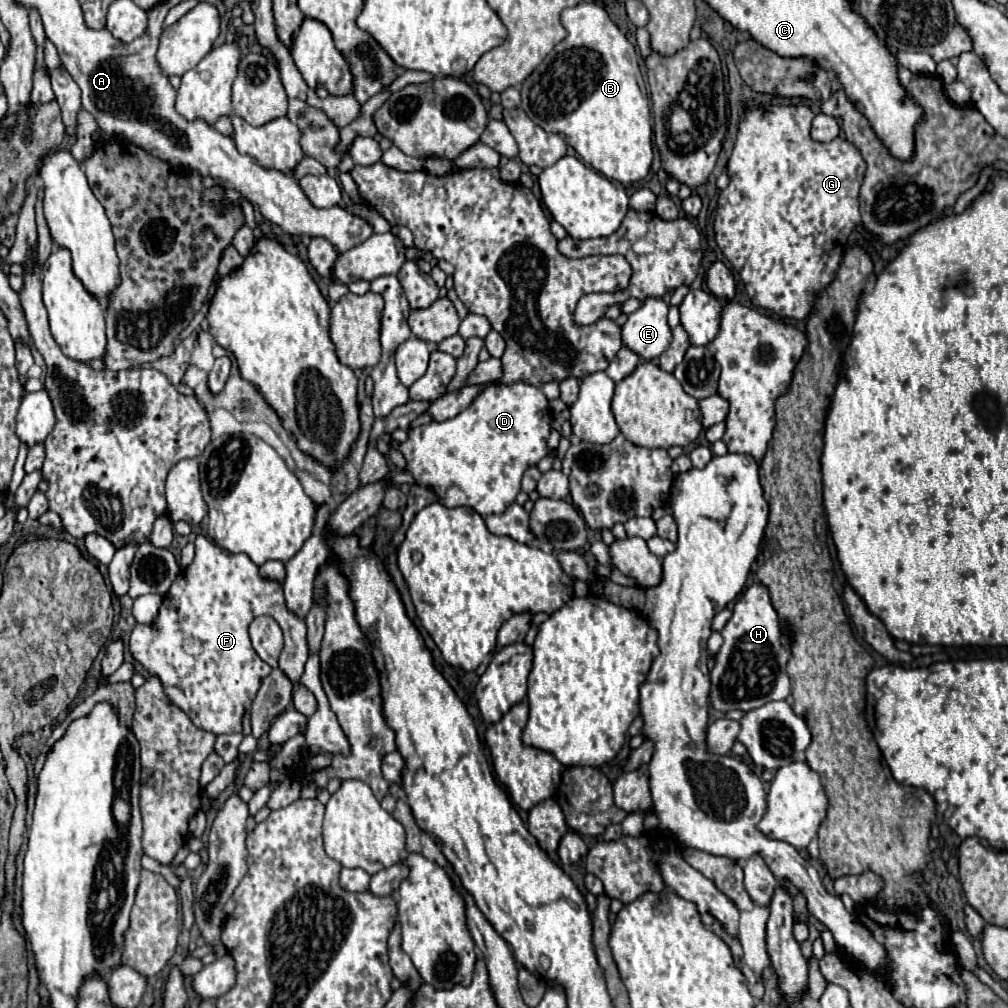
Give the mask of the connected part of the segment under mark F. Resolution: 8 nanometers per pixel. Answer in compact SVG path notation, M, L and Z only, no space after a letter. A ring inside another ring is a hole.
M197 535L193 545L195 545L195 559L191 567L187 567L183 573L177 575L175 583L163 597L163 605L159 609L157 621L153 625L139 625L139 623L135 625L129 647L131 647L133 657L149 671L149 675L157 675L163 681L163 687L171 703L187 711L187 715L197 727L211 731L215 735L241 733L243 713L249 709L251 701L255 699L261 679L273 671L271 665L267 665L251 647L251 639L247 633L249 623L259 615L271 615L279 623L279 627L283 629L283 637L285 637L285 647L283 647L283 653L279 655L279 669L287 673L287 679L291 679L293 683L299 683L305 661L309 657L309 649L305 641L307 627L303 619L287 611L285 599L283 599L283 587L277 581L263 579L259 575L259 567L247 555L243 553L231 555L223 551L219 545L215 545L209 537L203 537L203 535ZM189 637L195 637L201 641L203 645L201 653L193 655L185 651L185 641Z

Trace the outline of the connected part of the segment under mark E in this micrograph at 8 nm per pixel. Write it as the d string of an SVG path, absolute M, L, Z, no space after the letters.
M645 299L643 307L631 313L623 325L623 343L645 361L657 359L671 345L667 309L663 299Z

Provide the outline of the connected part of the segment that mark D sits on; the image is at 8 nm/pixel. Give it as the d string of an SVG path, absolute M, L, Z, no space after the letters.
M529 383L513 385L489 385L479 393L479 399L471 403L457 417L447 421L431 421L421 427L411 427L407 431L407 441L399 443L399 451L407 461L407 471L415 477L417 485L431 487L445 507L471 507L479 515L487 517L493 513L503 513L521 489L521 477L525 469L535 467L549 451L547 439L551 433L551 411L543 391Z

